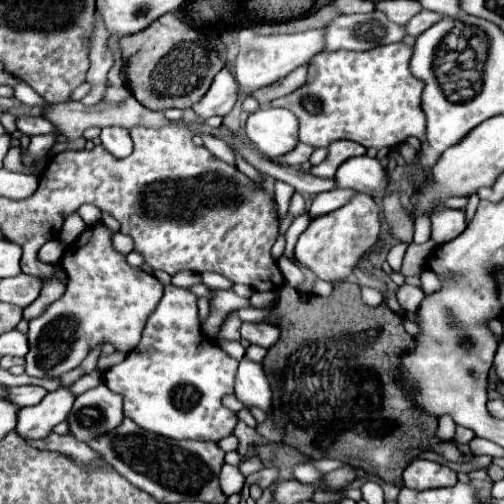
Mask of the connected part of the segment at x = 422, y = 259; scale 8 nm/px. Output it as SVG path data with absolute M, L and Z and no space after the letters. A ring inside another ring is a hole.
M426 241L422 245L408 245L408 251L404 255L402 275L406 275L406 277L408 275L418 275L424 269L424 265L426 265L434 247L436 247L436 243L430 243L430 241Z

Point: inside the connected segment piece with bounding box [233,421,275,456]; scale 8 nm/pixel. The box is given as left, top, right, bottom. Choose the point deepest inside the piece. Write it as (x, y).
(245, 434)

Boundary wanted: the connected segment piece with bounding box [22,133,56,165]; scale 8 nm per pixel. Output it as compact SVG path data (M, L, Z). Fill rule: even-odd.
M38 135L38 137L32 137L30 139L30 145L26 147L26 153L22 155L22 163L24 165L30 165L34 163L36 159L40 159L42 155L46 155L50 151L50 147L54 145L54 135Z

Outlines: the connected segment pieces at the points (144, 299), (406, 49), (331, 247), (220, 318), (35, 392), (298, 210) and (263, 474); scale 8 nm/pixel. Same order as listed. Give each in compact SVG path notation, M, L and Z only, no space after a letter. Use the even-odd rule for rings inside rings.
M102 223L86 229L74 243L70 243L64 251L60 265L70 275L70 283L66 285L66 293L48 305L48 309L30 321L28 341L30 351L26 355L26 373L34 377L60 377L66 371L78 367L82 359L94 349L98 343L112 343L118 351L132 351L142 337L144 325L148 315L154 311L158 301L162 299L162 283L154 277L144 273L140 267L130 267L126 257L112 249L112 231Z
M406 43L380 45L370 51L362 51L362 53L358 53L358 51L322 51L308 65L308 81L294 93L274 99L272 107L290 109L300 121L298 141L312 145L314 149L328 147L332 141L338 141L338 139L358 141L366 149L370 149L370 147L394 149L396 145L402 145L408 137L418 137L420 141L424 141L426 115L420 107L420 95L424 89L424 81L420 81L418 77L414 77L410 73L412 51L414 51L414 47L410 47Z
M360 193L348 205L312 219L312 223L308 225L308 229L300 235L296 243L294 257L302 265L312 269L318 275L318 279L344 281L352 273L360 257L376 243L380 225L382 225L380 209L376 201L370 195Z
M232 289L226 291L212 291L214 299L210 301L210 317L206 319L206 323L202 325L202 331L206 337L214 337L218 333L218 327L224 323L226 315L230 311L242 309L242 307L250 307L250 301L244 297L238 297Z
M24 385L24 387L10 387L8 389L8 399L12 403L18 403L18 407L28 407L28 405L36 405L42 401L42 397L48 391L44 387L38 385Z
M295 192L290 199L289 211L295 217L302 215L305 212L304 198L298 192Z
M268 465L268 469L264 467L264 469L260 469L258 473L252 473L252 475L246 479L246 485L256 483L256 485L260 485L260 487L266 489L266 487L274 485L278 479L280 479L280 469L278 469L276 465Z

